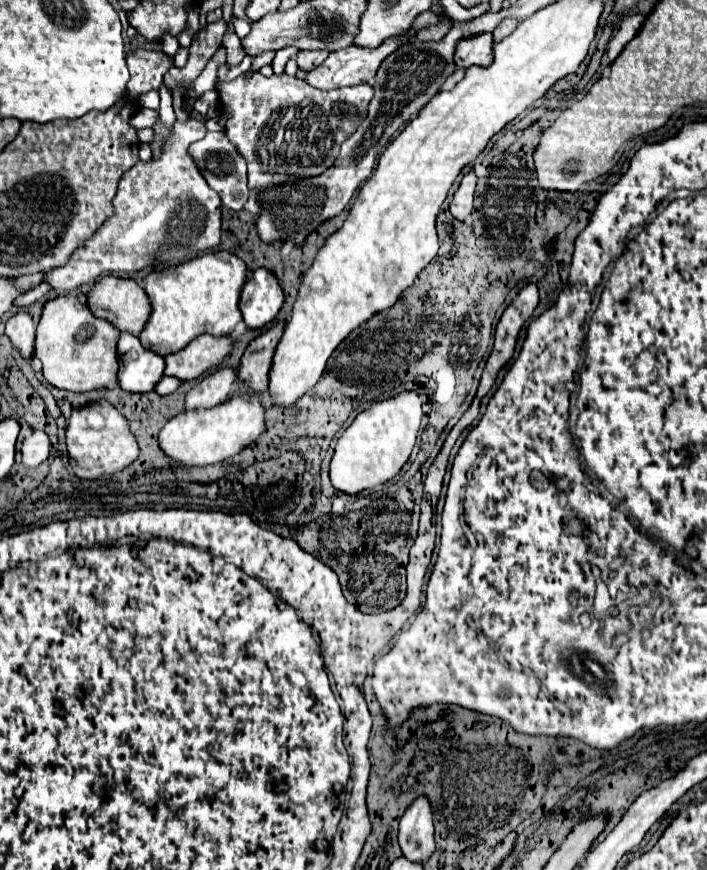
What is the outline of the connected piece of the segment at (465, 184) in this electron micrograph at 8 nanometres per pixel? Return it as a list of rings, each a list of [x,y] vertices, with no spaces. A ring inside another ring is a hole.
[[[468,172],[458,190],[454,192],[454,198],[450,202],[450,214],[456,218],[456,220],[464,220],[470,212],[472,212],[472,200],[474,200],[474,190],[476,190],[476,174],[474,172]]]

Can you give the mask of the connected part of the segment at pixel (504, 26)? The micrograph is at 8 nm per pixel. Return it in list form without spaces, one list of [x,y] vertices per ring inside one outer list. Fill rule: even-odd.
[[[512,18],[504,20],[504,22],[494,30],[494,42],[500,42],[500,40],[504,40],[506,36],[510,36],[510,34],[516,30],[518,24],[520,24],[520,22],[518,22],[518,20],[512,20]]]

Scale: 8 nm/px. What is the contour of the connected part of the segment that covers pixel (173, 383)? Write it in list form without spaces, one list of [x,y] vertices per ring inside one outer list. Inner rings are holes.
[[[164,376],[164,378],[156,384],[154,392],[156,392],[156,394],[160,394],[160,396],[166,396],[166,394],[172,394],[178,386],[180,386],[180,380],[170,378],[170,376]]]

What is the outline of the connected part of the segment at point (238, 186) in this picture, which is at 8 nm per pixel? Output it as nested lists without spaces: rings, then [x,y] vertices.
[[[224,134],[204,136],[202,140],[190,146],[190,154],[198,164],[202,176],[210,184],[210,188],[216,190],[216,194],[220,196],[222,204],[230,210],[242,210],[250,192],[248,192],[248,180],[246,180],[246,160],[240,158],[240,152],[236,152],[236,146]]]

